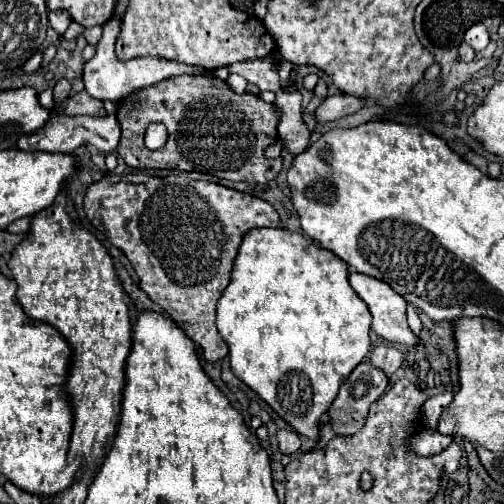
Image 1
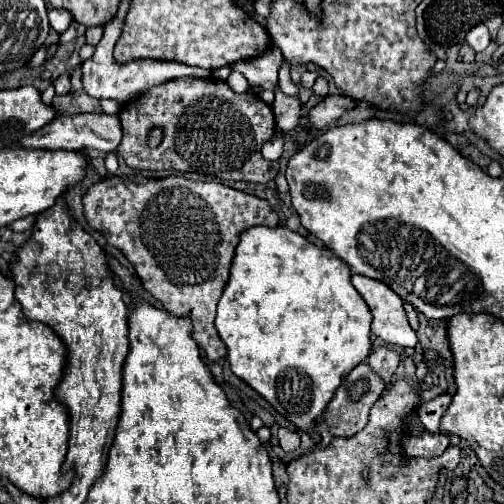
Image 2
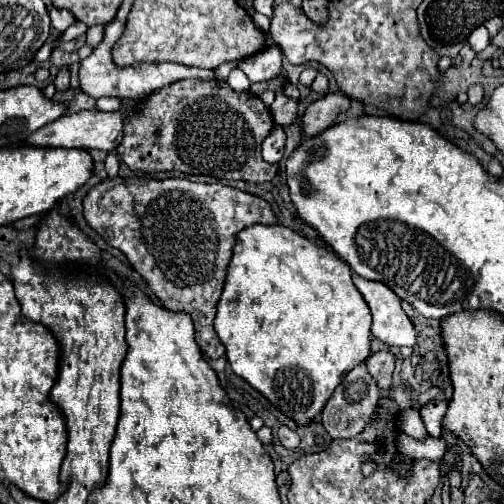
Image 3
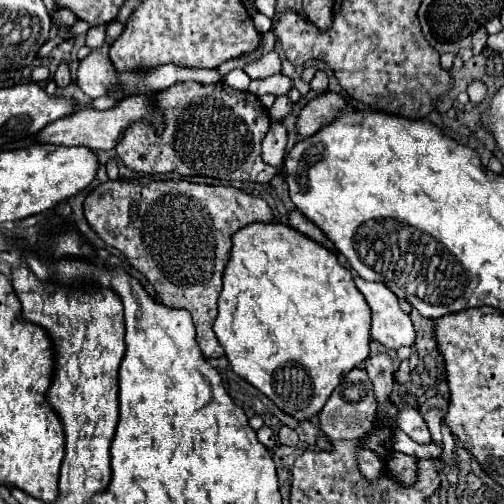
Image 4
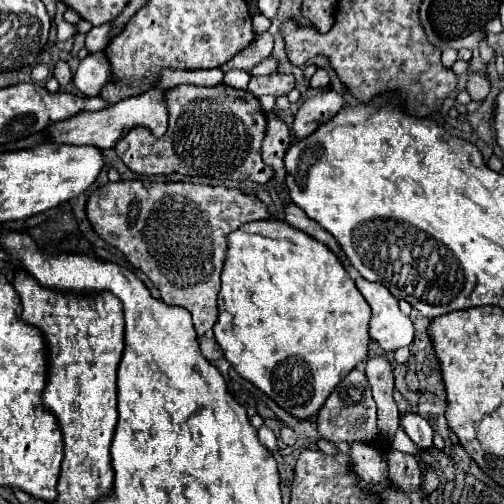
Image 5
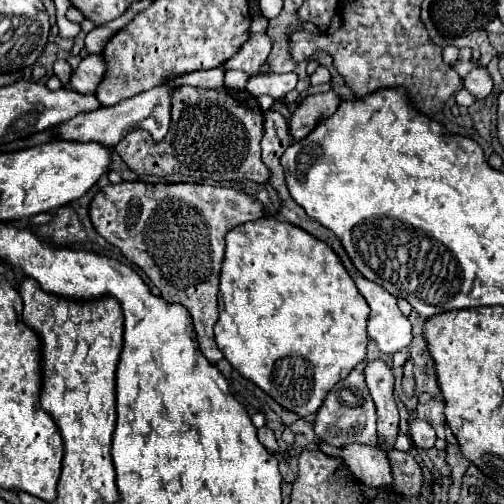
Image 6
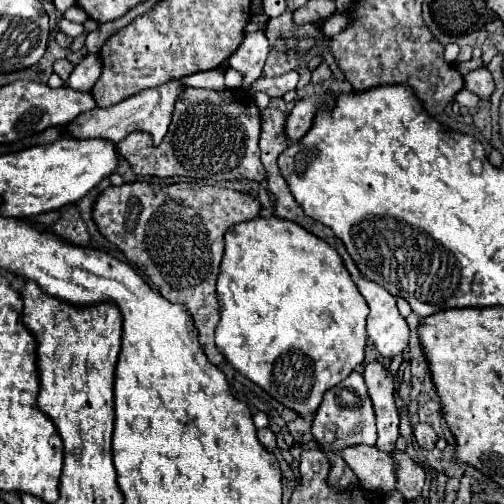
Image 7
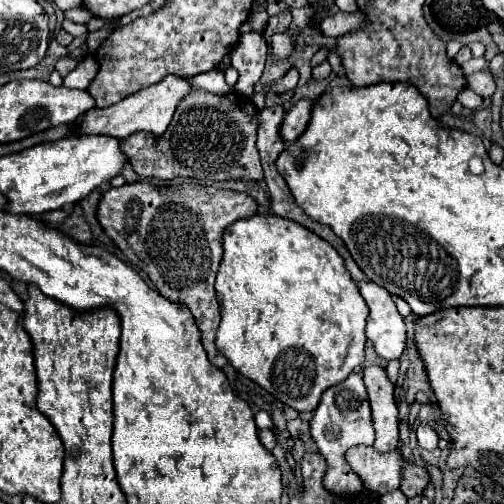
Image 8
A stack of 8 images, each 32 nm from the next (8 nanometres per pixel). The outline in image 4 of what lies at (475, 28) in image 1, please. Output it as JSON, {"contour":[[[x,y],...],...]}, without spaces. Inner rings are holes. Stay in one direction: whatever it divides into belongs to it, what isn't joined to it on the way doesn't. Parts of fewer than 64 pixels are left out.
{"contour":[[[480,28],[473,34],[473,54],[478,56],[487,45],[488,32],[485,28]]]}

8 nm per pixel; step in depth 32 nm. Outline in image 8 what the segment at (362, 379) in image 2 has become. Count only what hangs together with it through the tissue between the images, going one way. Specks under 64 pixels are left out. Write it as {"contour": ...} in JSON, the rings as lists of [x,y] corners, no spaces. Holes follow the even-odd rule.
{"contour":[[[352,372],[344,382],[328,388],[322,394],[322,400],[314,412],[314,418],[310,422],[310,434],[314,438],[314,442],[318,444],[320,454],[326,458],[328,462],[328,472],[324,476],[324,486],[330,492],[336,492],[340,496],[350,496],[362,490],[362,480],[358,478],[358,474],[348,466],[344,452],[352,446],[358,444],[374,444],[376,436],[374,436],[374,428],[372,428],[372,410],[368,404],[368,394],[366,394],[366,386],[362,382],[362,376]]]}

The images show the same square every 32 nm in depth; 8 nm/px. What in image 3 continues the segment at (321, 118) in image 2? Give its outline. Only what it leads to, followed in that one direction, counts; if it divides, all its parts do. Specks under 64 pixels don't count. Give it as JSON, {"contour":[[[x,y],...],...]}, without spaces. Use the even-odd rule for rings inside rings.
{"contour":[[[344,94],[322,96],[312,106],[308,106],[306,114],[302,116],[302,134],[306,138],[312,138],[312,136],[320,134],[322,130],[326,130],[328,126],[332,126],[336,122],[338,114],[346,112],[348,108],[350,108],[350,98],[346,98]]]}

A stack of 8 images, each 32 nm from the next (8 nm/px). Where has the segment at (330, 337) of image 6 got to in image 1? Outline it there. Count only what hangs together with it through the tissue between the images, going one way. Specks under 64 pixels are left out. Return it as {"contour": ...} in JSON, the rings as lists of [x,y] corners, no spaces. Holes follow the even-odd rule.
{"contour":[[[256,228],[256,230],[248,232],[248,236],[244,236],[242,246],[240,246],[238,256],[236,256],[236,262],[234,262],[232,280],[230,280],[230,284],[226,286],[226,290],[222,292],[222,296],[218,300],[216,324],[218,324],[218,332],[222,334],[224,342],[230,348],[230,364],[232,364],[234,376],[240,378],[248,388],[252,388],[282,420],[286,420],[294,428],[296,434],[308,436],[308,438],[318,438],[316,432],[318,432],[320,416],[334,402],[334,398],[336,398],[336,394],[340,390],[340,384],[350,376],[350,372],[370,352],[370,312],[368,312],[368,306],[356,296],[356,292],[348,284],[348,266],[336,254],[316,246],[306,236],[290,232],[286,228]]]}

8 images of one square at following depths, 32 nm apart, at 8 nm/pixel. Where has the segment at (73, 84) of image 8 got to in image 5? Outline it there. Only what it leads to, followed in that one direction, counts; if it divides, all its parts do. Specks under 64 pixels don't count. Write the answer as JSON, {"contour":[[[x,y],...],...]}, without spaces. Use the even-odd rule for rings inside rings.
{"contour":[[[104,50],[88,54],[84,60],[80,60],[80,66],[76,70],[72,82],[80,92],[86,96],[98,96],[100,88],[112,80],[112,70],[108,64],[108,58],[104,56]]]}

